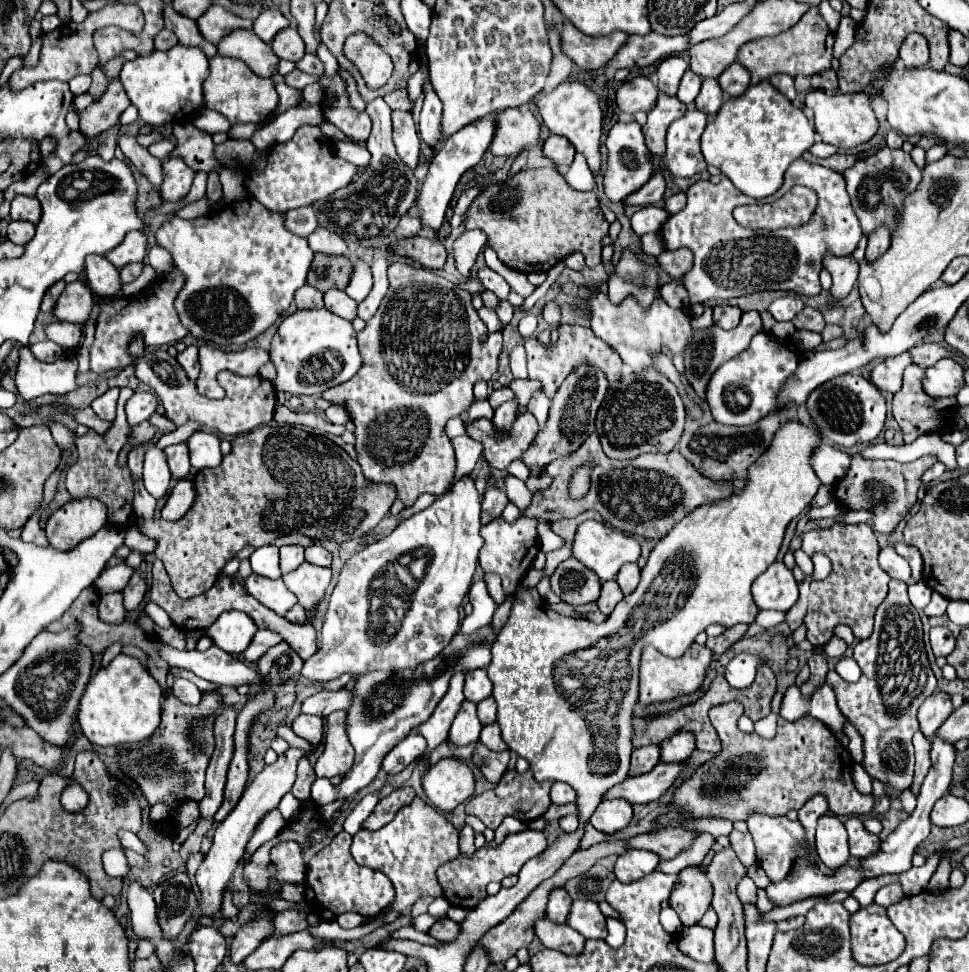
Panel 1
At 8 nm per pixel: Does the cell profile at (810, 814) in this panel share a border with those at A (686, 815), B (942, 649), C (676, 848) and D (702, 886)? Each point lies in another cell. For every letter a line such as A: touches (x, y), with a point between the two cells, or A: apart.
A: touches (814, 795)
B: apart
C: apart
D: apart

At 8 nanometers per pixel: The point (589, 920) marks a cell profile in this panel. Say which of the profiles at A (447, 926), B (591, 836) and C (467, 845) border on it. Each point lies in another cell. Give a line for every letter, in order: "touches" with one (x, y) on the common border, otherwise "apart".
A: apart
B: apart
C: apart

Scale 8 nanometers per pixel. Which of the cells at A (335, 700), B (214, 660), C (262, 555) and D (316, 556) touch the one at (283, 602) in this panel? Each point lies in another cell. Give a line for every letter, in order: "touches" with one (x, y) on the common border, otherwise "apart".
A: apart
B: apart
C: touches (266, 577)
D: apart

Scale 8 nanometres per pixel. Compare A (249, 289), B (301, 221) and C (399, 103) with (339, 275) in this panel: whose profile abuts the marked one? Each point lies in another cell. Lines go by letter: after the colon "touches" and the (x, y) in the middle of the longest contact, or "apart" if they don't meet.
A: touches (309, 267)
B: apart
C: apart

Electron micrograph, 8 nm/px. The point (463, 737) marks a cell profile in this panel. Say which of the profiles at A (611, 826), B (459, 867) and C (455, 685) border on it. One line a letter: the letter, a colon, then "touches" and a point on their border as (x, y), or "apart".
A: apart
B: apart
C: touches (453, 719)

